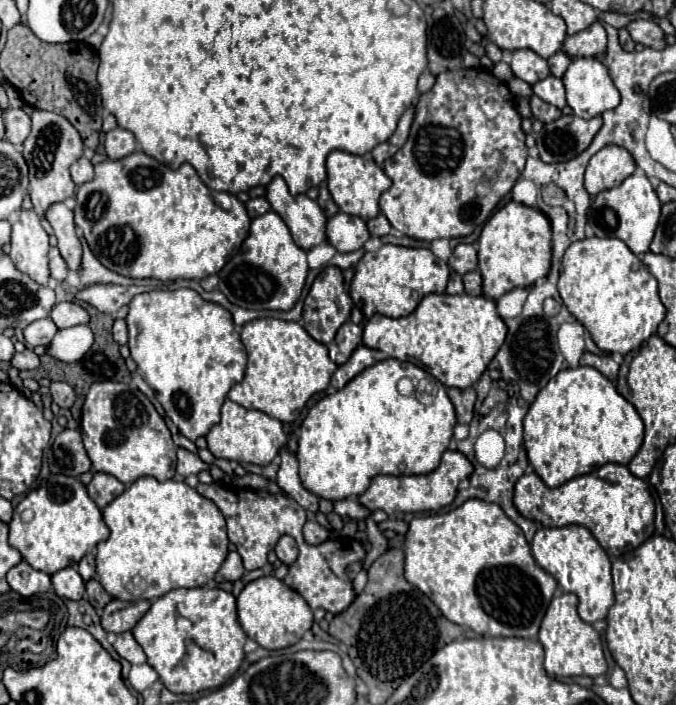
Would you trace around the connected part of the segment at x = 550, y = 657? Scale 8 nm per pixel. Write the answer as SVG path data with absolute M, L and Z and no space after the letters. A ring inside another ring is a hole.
M557 594L545 612L545 618L539 630L539 642L545 648L545 670L551 676L563 676L563 678L569 678L569 676L597 678L607 672L603 642L599 632L591 624L579 618L577 604L579 600L575 594Z

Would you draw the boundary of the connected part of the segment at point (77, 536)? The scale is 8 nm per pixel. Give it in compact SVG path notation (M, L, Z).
M95 472L87 490L79 478L61 476L51 480L37 490L31 490L15 508L13 520L9 522L9 544L21 552L29 566L45 574L55 574L67 566L77 566L77 562L89 550L93 550L109 536L109 528L101 518L101 510L123 490L125 484L105 472Z

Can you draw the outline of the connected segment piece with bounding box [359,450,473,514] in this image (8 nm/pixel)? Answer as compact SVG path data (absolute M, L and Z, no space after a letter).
M445 450L439 468L435 468L431 474L423 476L375 476L371 480L371 486L365 494L359 496L359 502L367 506L371 512L385 510L387 514L393 512L437 512L445 506L449 506L457 494L459 482L467 480L473 474L473 464L467 460L467 456L459 450Z

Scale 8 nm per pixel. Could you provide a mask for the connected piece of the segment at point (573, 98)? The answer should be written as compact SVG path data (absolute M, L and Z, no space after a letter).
M575 58L565 76L567 104L579 118L595 118L621 104L621 96L603 62L595 58Z

